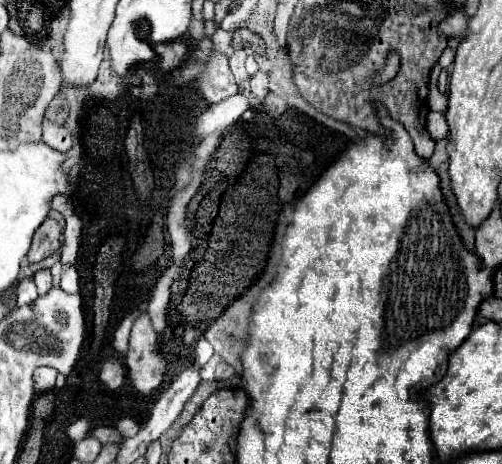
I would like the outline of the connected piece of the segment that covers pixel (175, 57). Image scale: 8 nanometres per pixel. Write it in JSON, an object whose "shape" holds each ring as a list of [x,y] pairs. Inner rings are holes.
{"shape":[[[175,41],[175,43],[155,45],[155,51],[159,53],[161,71],[173,71],[185,61],[185,57],[189,53],[189,47],[183,41]]]}

